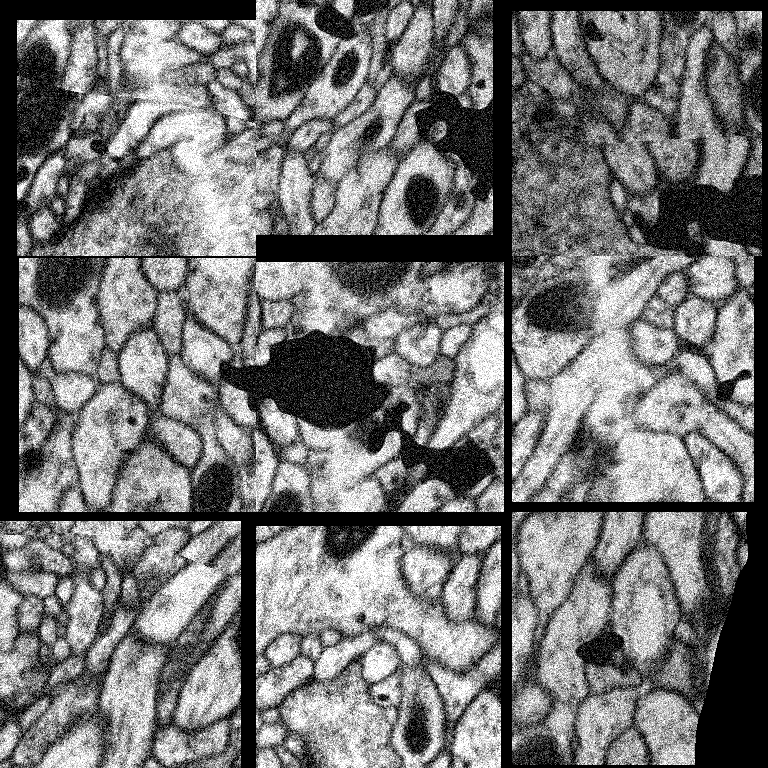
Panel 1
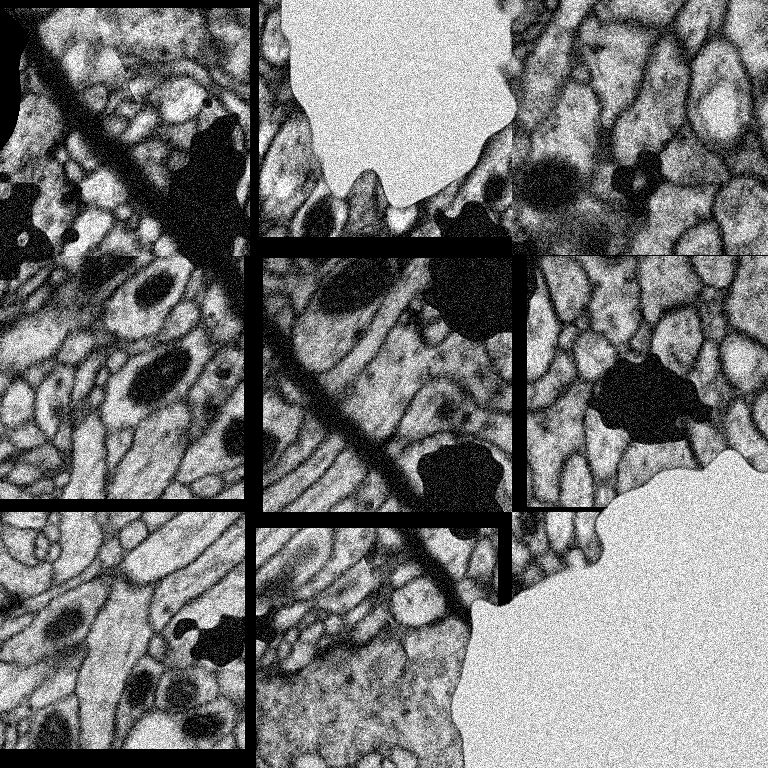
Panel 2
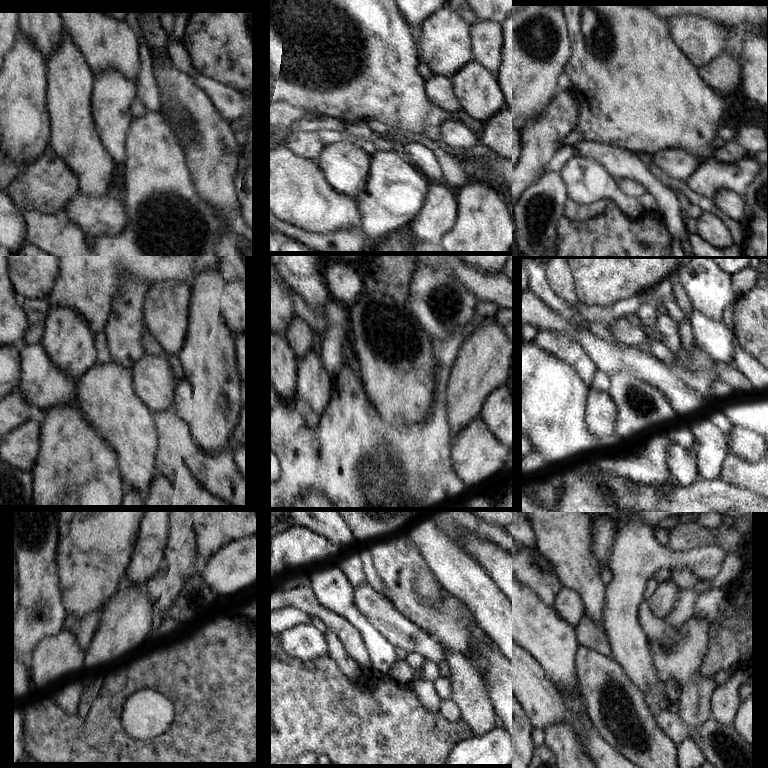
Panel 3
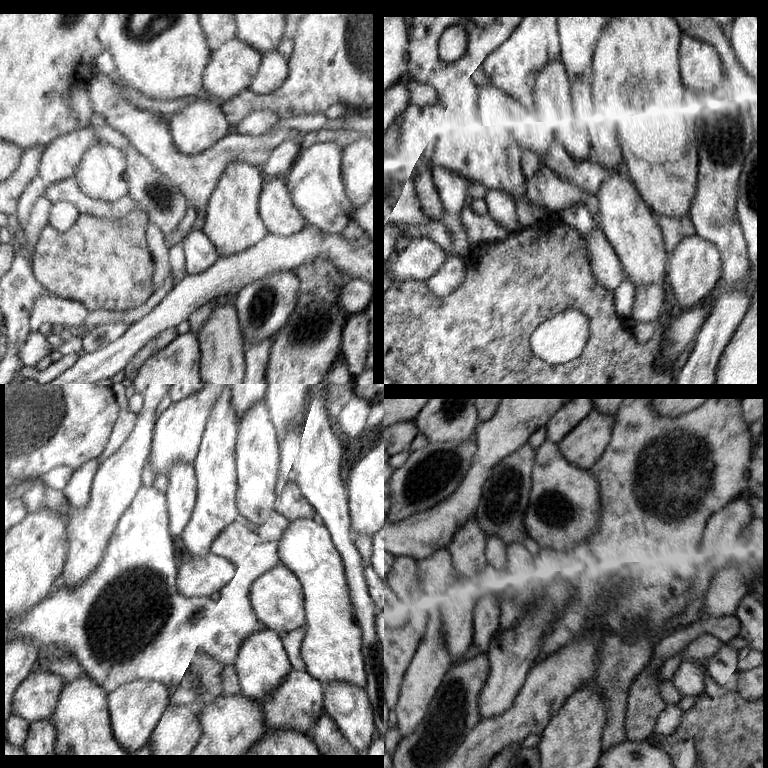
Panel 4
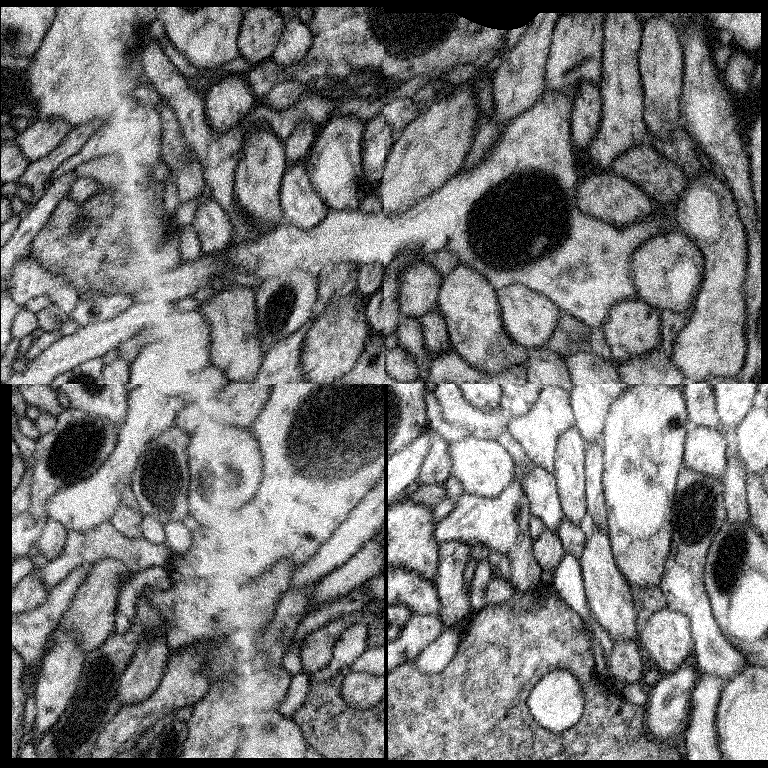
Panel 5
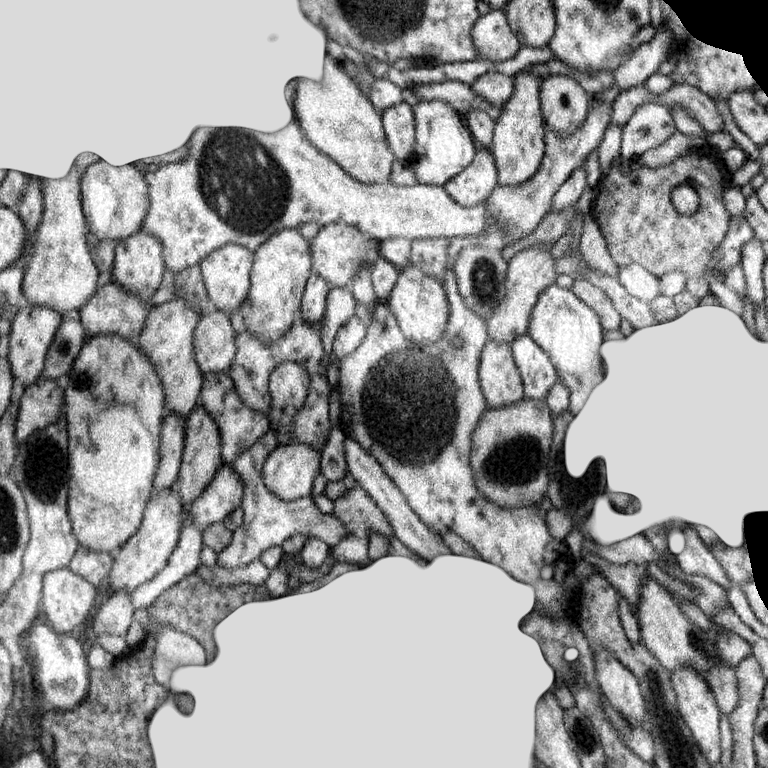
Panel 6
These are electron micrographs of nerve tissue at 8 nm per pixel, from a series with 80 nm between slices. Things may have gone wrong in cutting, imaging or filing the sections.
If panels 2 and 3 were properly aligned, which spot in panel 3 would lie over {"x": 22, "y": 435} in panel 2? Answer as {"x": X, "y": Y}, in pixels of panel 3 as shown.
{"x": 734, "y": 475}

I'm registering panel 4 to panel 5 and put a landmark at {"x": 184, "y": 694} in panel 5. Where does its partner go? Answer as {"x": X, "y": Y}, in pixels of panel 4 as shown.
{"x": 540, "y": 715}

